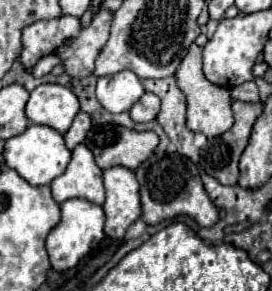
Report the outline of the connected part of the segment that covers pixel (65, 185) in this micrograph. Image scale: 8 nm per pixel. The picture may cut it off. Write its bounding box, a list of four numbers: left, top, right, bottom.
[51,145,105,205]

